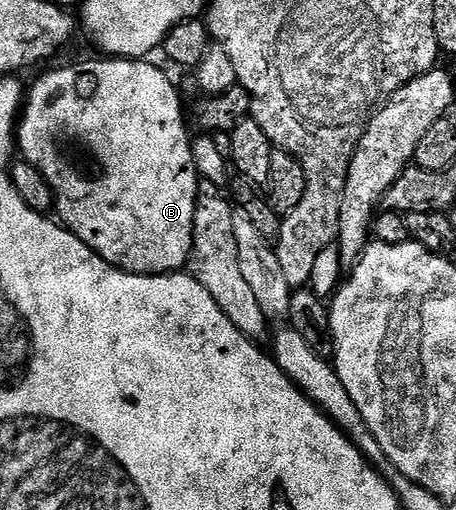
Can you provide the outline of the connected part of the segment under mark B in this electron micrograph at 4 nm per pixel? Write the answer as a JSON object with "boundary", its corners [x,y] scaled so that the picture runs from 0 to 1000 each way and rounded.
{"boundary":[[[211,112],[204,124],[167,124],[160,131],[132,131],[125,139],[105,139],[72,171],[64,169],[39,235],[39,296],[50,318],[75,324],[114,373],[118,414],[129,435],[158,459],[173,465],[206,498],[224,504],[261,531],[283,531],[287,539],[373,539],[395,535],[412,522],[421,500],[421,467],[425,465],[425,418],[430,390],[439,382],[441,343],[430,335],[425,300],[421,298],[423,267],[412,265],[404,243],[408,210],[395,204],[397,180],[386,180],[382,165],[368,157],[360,139],[349,139],[338,125],[316,116],[265,116],[261,112]]]}

